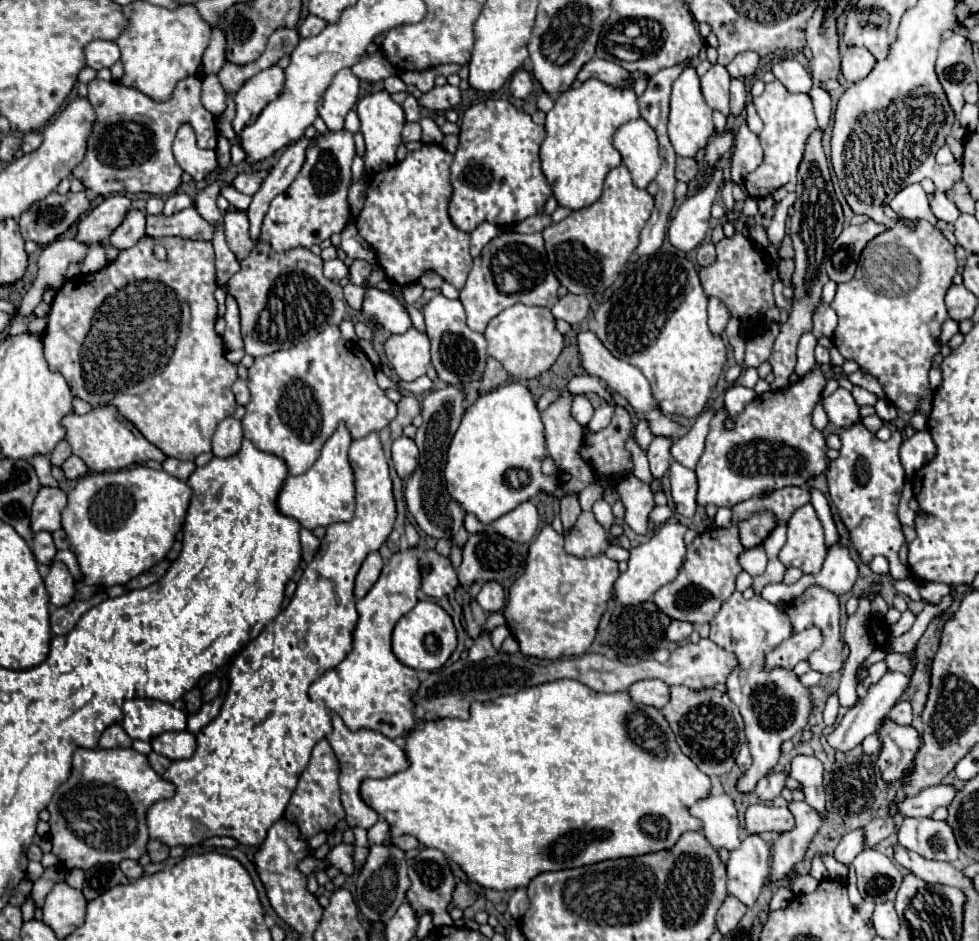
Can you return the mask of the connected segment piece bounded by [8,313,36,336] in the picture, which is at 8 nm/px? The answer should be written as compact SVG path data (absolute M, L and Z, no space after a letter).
M34 313L30 314L28 317L16 316L10 323L8 335L15 336L19 333L23 333L26 330L28 323L34 318L36 318Z

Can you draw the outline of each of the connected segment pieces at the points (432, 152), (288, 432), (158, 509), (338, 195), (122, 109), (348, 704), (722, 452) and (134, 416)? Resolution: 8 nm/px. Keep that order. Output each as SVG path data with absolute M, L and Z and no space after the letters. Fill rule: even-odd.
M424 145L420 151L410 151L404 161L396 163L390 169L372 173L368 177L368 191L364 207L358 215L356 227L358 233L374 247L378 255L378 265L386 271L386 277L398 285L414 283L428 269L436 271L444 281L452 283L456 289L462 289L472 267L472 257L468 253L470 235L458 231L448 217L448 201L452 195L450 185L450 163L452 153L444 151L440 145Z
M338 325L326 327L314 339L298 343L292 349L258 357L248 369L250 403L246 405L246 415L242 419L244 437L250 439L260 451L280 457L288 465L290 475L302 475L318 459L324 441L334 433L340 421L348 425L354 439L362 439L372 431L384 429L396 417L396 403L392 403L378 387L374 373L376 369L366 353L358 345L344 341Z
M136 465L124 471L90 473L82 477L68 493L68 507L62 515L62 529L70 539L70 549L76 553L82 573L82 577L76 581L76 599L88 601L98 591L108 589L116 583L126 585L130 579L160 563L170 551L174 537L184 523L190 497L192 489L184 481L144 465Z
M342 129L342 131L328 131L324 135L316 137L316 145L308 149L306 155L306 163L300 169L298 177L292 181L292 185L280 193L278 197L272 199L268 213L264 215L262 221L262 229L260 229L260 237L258 241L268 243L274 251L278 253L286 253L290 249L296 247L304 247L310 249L312 245L320 245L324 239L328 239L332 233L342 233L350 223L354 223L354 215L350 211L350 203L348 203L348 189L352 185L352 159L354 159L354 137L350 131Z
M190 75L182 81L178 81L174 93L168 101L154 101L142 91L134 87L126 87L116 81L102 81L94 79L88 83L88 101L94 107L96 121L92 125L90 137L88 137L88 149L86 157L76 165L72 175L82 181L82 185L96 195L108 197L112 193L150 193L150 195L172 195L182 183L182 169L178 167L174 155L172 155L172 141L176 135L176 129L182 123L190 123L194 131L200 131L200 147L216 149L218 133L216 133L216 117L206 111L200 103L200 85L202 79L196 75Z
M406 549L392 555L374 587L356 603L360 621L354 631L352 651L340 665L326 671L310 685L308 695L314 701L324 701L326 707L340 715L346 727L352 731L370 729L386 735L388 739L396 739L406 737L408 731L412 731L418 723L414 717L414 695L420 687L418 673L396 659L390 641L396 621L418 603L418 587L420 571L416 549Z
M816 365L816 369L806 377L800 377L798 383L758 395L736 415L732 429L724 425L724 421L730 419L726 407L718 409L710 421L706 449L696 465L698 505L714 503L716 507L732 509L752 497L788 485L802 487L810 479L822 475L828 467L828 447L824 433L812 425L812 409L818 403L824 385L826 379Z
M144 237L134 247L120 251L120 255L104 269L68 279L56 291L48 311L48 325L42 337L44 359L52 371L64 375L70 389L74 389L72 393L74 397L88 401L92 407L114 405L120 411L120 415L128 419L162 453L166 453L166 457L176 457L180 461L194 461L200 453L210 453L212 435L218 423L224 417L232 415L236 409L236 401L232 393L232 383L238 379L236 365L226 361L224 341L214 331L214 323L216 323L214 289L216 289L216 267L214 267L212 243L188 241L176 237L168 237L168 239ZM156 243L166 247L168 251L166 261L158 261L154 257ZM190 303L202 303L202 323L198 325L196 321L194 329L190 327L192 321Z

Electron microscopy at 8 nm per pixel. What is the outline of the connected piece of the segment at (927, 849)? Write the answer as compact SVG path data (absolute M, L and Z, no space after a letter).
M906 817L898 829L898 843L938 861L954 861L960 853L952 827L932 817Z

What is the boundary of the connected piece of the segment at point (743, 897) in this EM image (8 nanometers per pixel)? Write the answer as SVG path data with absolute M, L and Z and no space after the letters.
M748 835L742 845L730 851L728 859L728 893L744 905L754 905L770 871L768 845L758 835Z

